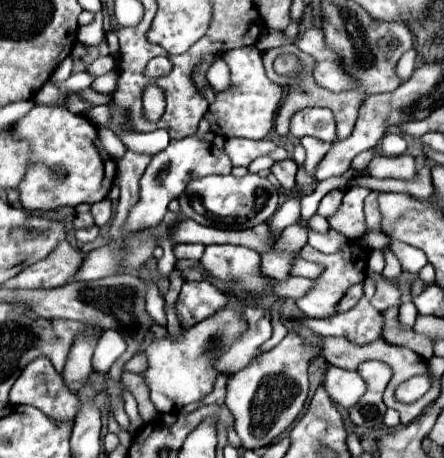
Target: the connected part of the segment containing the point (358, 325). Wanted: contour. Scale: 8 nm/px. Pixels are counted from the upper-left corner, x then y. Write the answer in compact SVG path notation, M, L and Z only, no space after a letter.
M365 278L363 290L365 294L357 302L357 306L343 314L335 314L329 318L311 318L307 314L297 314L297 316L287 316L283 320L303 324L315 334L343 336L353 344L369 344L375 338L381 338L381 314L369 304L369 300L375 294L375 280Z

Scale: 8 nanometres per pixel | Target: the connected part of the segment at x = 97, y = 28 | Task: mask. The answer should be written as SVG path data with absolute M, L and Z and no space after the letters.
M101 12L95 14L95 20L89 26L79 28L79 42L87 48L99 46L105 40L105 30L103 30L103 16Z

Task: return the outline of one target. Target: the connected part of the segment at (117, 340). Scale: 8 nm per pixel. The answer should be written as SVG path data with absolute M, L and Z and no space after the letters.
M103 330L103 336L99 338L99 344L93 354L93 368L99 374L107 374L113 362L127 350L125 340L117 330Z

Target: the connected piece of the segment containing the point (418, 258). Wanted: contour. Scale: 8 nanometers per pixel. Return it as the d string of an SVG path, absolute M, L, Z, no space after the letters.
M391 240L389 248L395 252L395 256L399 256L399 262L403 264L403 270L407 270L407 272L417 274L427 264L427 256L421 250L413 248L413 246L405 244L405 242Z

